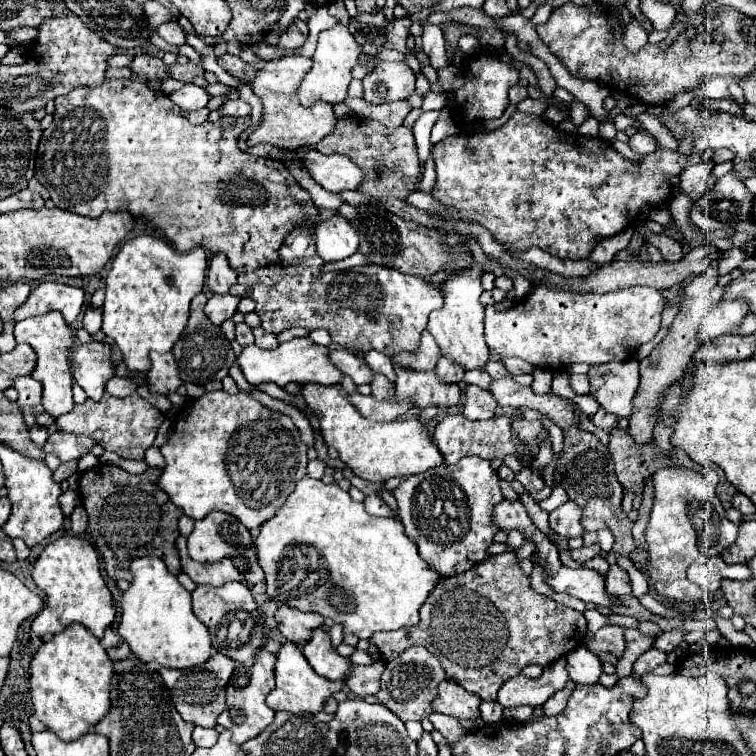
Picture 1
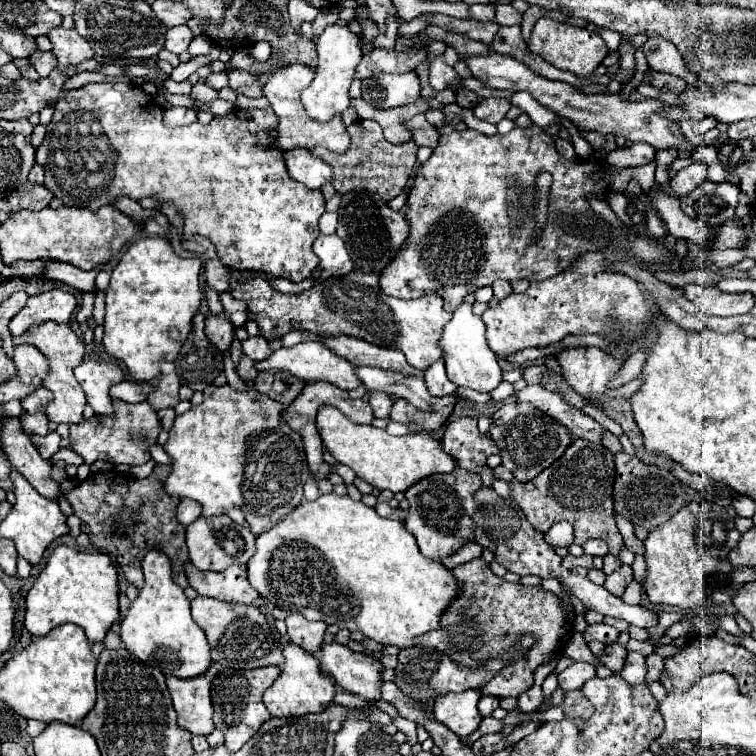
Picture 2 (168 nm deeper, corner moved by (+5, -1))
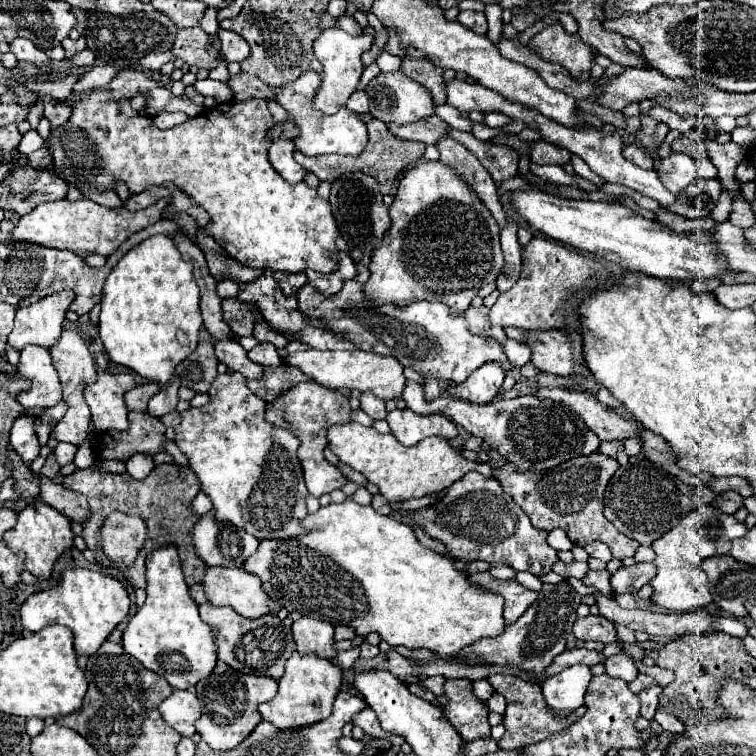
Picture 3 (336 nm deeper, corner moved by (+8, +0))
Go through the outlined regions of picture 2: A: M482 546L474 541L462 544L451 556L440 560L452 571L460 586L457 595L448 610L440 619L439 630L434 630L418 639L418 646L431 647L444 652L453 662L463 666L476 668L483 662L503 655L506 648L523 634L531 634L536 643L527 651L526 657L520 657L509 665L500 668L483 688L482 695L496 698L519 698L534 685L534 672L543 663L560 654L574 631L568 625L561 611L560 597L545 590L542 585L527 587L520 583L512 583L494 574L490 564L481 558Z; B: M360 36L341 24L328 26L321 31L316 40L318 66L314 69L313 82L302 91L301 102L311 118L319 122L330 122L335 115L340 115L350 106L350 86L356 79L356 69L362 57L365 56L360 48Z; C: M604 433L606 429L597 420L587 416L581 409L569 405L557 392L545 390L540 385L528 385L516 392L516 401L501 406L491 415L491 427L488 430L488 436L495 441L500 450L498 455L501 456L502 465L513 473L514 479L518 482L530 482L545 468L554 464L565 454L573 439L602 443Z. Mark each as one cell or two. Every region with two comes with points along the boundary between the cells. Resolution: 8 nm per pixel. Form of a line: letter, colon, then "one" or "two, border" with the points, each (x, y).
A: two, border (480, 557), (460, 563), (451, 570)
B: one
C: two, border (516, 401), (527, 401), (547, 413), (561, 423), (574, 438)

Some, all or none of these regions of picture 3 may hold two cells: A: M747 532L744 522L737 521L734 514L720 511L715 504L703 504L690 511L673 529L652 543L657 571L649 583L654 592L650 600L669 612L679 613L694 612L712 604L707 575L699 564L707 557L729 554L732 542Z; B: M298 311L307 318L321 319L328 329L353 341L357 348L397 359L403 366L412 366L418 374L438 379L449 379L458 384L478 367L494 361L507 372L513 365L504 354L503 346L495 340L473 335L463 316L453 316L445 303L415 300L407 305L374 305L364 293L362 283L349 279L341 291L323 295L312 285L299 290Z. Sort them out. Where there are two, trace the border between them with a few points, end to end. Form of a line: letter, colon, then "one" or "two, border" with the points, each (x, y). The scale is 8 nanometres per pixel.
A: one
B: one

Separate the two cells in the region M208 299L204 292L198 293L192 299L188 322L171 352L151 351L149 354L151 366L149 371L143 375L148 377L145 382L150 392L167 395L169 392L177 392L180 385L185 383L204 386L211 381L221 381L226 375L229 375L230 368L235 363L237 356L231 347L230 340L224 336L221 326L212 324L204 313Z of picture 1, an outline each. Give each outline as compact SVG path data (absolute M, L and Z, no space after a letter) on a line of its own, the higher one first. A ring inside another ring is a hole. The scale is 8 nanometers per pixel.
M198 293L192 299L189 308L189 318L181 337L173 345L171 353L176 358L179 376L183 384L195 383L196 385L206 385L211 381L221 381L229 375L230 368L236 361L230 340L226 339L221 326L212 324L204 313L204 307L208 302L206 293Z
M151 351L149 354L150 369L145 372L144 377L148 389L152 393L167 395L169 392L177 392L183 382L179 376L176 358L171 352L157 353Z

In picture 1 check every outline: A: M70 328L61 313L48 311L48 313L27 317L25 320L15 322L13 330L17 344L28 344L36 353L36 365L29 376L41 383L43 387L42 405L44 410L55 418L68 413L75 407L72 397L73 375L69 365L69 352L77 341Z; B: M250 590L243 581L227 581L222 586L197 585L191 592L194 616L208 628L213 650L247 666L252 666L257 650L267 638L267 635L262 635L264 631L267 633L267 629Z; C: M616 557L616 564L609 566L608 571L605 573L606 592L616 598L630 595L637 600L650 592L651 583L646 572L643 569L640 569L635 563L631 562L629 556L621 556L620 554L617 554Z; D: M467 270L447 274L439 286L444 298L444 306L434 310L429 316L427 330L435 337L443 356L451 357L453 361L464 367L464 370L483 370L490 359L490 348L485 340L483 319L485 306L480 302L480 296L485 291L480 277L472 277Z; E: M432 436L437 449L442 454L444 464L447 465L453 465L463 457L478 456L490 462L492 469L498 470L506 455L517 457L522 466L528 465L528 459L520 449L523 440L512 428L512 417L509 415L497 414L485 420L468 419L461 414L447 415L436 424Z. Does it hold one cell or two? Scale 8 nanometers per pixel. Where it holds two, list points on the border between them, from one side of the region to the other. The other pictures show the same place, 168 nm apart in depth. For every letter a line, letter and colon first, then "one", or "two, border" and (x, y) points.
A: one
B: one
C: two, border (616, 564), (628, 575), (630, 594)
D: one
E: one

